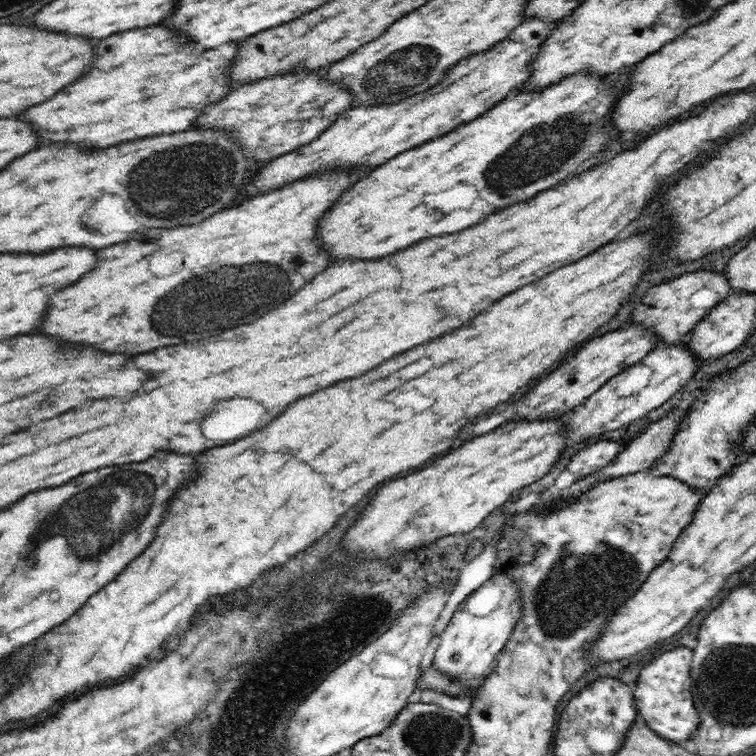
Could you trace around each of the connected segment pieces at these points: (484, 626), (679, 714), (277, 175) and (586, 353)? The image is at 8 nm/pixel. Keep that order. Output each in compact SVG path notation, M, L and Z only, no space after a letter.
M494 574L478 590L468 594L448 626L439 635L439 647L433 659L433 666L440 674L447 674L451 680L459 680L463 686L474 685L487 677L497 665L497 658L503 652L506 641L511 637L513 626L521 617L521 598L516 581L507 574Z
M674 648L670 652L664 652L640 670L640 678L634 690L636 706L640 710L640 716L644 716L644 720L648 722L648 727L662 738L670 738L674 742L688 740L700 724L700 714L692 702L690 662L690 648Z
M528 18L516 30L512 30L504 42L498 42L492 46L492 50L460 60L437 85L423 93L413 94L402 102L388 106L380 104L346 109L324 134L320 134L320 138L316 138L316 142L300 146L300 150L268 162L256 176L252 176L252 182L246 184L244 190L254 196L276 190L292 180L310 178L320 170L350 170L356 166L374 168L372 164L384 164L404 150L420 146L422 142L438 138L456 126L476 120L480 114L488 112L488 108L504 100L508 92L520 88L530 78L532 60L536 58L540 44L556 26L558 22Z
M642 325L630 326L618 332L608 332L600 338L590 340L574 354L570 362L562 364L552 374L540 378L538 384L516 402L518 412L514 418L546 418L546 416L560 416L566 410L573 410L574 406L582 404L610 378L620 374L628 366L640 362L657 346L659 346L658 339Z

